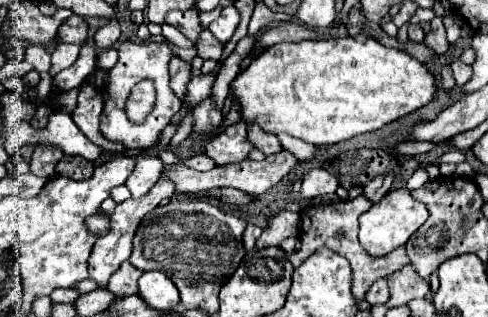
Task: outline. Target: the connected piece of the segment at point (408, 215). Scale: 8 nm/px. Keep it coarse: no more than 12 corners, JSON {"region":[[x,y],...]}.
{"region":[[406,188],[360,216],[372,256],[404,246],[428,210]]}

